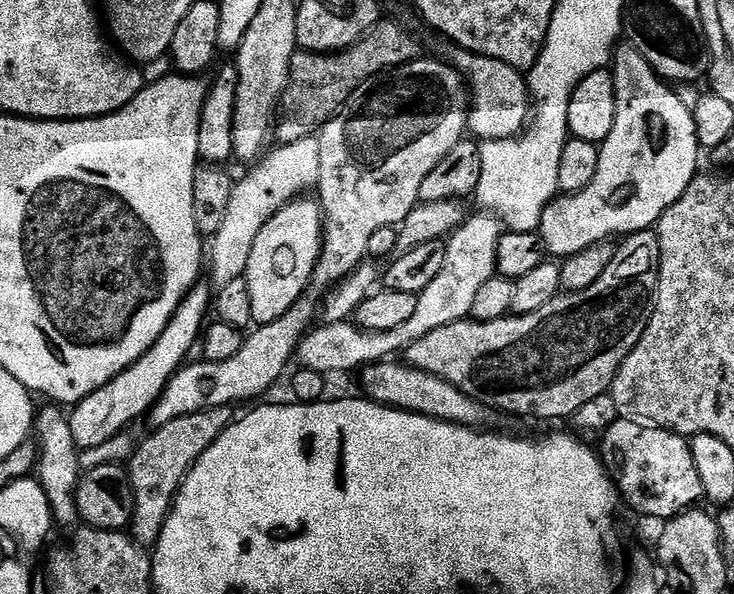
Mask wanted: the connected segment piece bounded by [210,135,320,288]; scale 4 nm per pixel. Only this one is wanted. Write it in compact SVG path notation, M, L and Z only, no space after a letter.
M315 135L302 138L298 142L280 144L274 148L259 162L251 165L241 180L237 179L233 183L226 218L218 234L210 240L213 280L211 283L216 288L226 286L226 282L247 273L250 250L254 246L254 238L258 238L258 230L262 230L262 226L266 226L266 222L270 222L270 218L278 214L281 206L311 193L316 187L320 142Z

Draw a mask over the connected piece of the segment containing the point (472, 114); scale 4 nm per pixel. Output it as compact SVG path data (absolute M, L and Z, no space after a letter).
M453 47L451 51L452 67L470 81L467 131L480 142L509 140L511 136L519 136L530 123L528 81L521 69L506 66L506 62L498 62L498 58L476 56L465 48Z

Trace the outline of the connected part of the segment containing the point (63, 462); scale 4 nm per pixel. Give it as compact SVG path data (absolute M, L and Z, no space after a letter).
M46 404L41 411L37 411L34 418L34 436L38 449L36 478L43 486L47 500L51 504L53 521L60 527L73 527L78 521L76 506L76 488L82 472L76 440L71 426L68 424L63 412L57 405Z

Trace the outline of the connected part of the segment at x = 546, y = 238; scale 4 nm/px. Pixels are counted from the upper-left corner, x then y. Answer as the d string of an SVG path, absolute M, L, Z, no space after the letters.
M631 46L617 47L610 65L612 81L614 82L614 94L616 95L616 117L614 118L614 130L610 130L610 134L604 139L600 145L600 157L598 158L598 174L594 174L594 182L590 182L590 186L586 186L586 190L574 192L563 197L557 198L551 204L546 206L546 210L540 216L540 227L538 235L547 251L556 255L556 258L573 256L578 254L578 250L586 250L586 246L594 246L598 242L609 238L627 238L634 232L646 232L657 224L662 218L662 214L666 214L666 210L670 210L670 206L674 206L674 202L678 202L678 198L682 198L682 194L686 194L686 190L690 186L690 182L697 176L698 168L696 163L700 160L702 149L698 142L698 134L694 130L694 118L692 117L691 107L686 103L683 104L674 93L671 92L669 85L652 69L652 64L646 62L646 58L642 53Z

